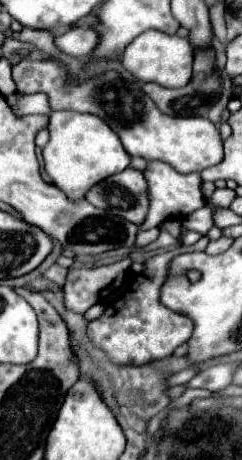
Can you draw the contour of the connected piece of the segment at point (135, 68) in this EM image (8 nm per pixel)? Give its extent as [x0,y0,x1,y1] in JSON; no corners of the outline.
[123,30,193,88]

